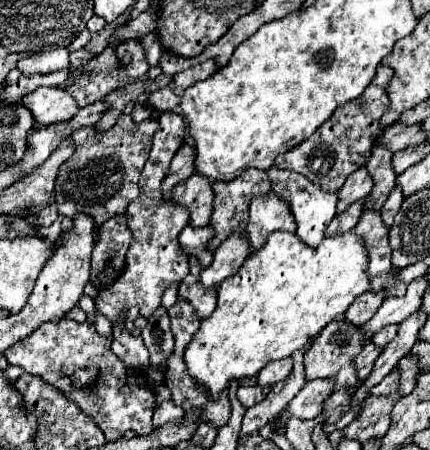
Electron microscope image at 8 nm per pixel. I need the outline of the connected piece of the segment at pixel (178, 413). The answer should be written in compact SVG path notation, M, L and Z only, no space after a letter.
M162 401L154 411L154 427L160 427L160 425L164 425L168 421L180 423L182 417L184 417L184 409L174 405L174 401Z

